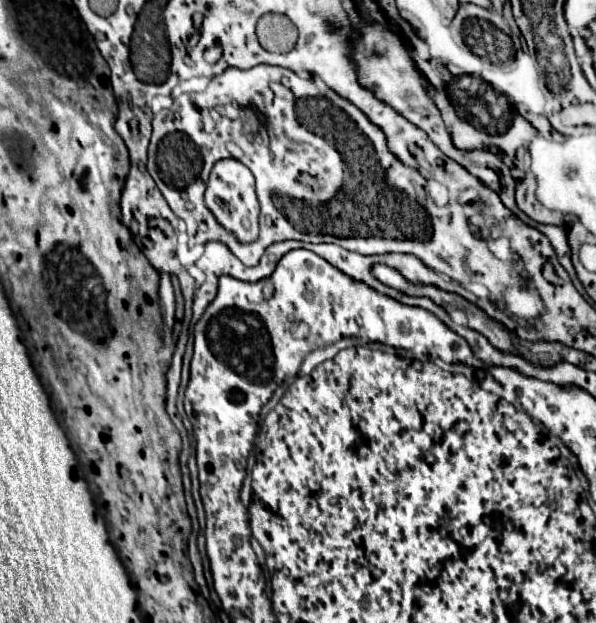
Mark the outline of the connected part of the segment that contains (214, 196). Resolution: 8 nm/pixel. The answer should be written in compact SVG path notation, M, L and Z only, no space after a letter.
M226 158L214 164L210 172L210 180L206 182L204 202L206 202L206 208L218 220L218 224L224 226L228 232L232 232L238 238L238 242L254 242L258 238L260 204L254 192L254 176L242 162L234 158Z

